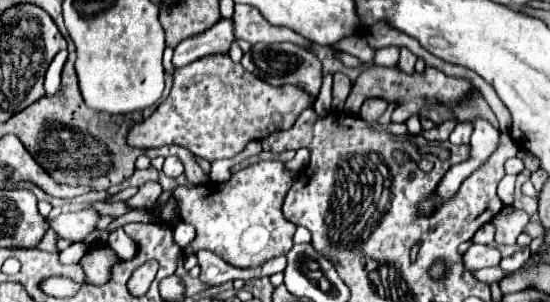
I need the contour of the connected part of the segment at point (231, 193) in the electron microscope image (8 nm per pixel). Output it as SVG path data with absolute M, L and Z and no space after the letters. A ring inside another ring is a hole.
M259 162L237 170L231 180L223 184L177 186L173 196L179 202L181 220L197 230L193 242L189 242L183 252L195 254L199 250L211 250L237 268L257 268L271 258L287 254L293 246L295 224L283 218L281 204L295 176L297 172L287 170L283 162Z

